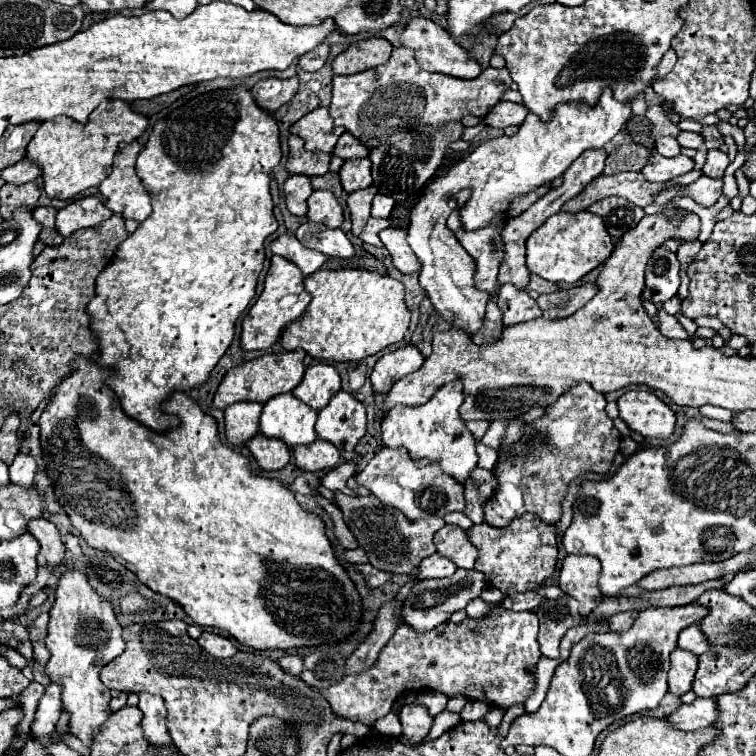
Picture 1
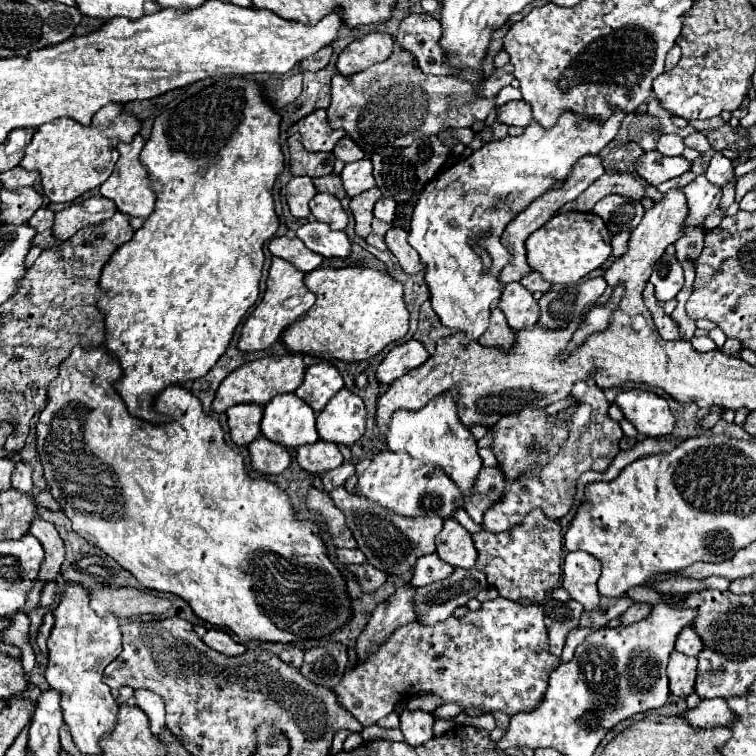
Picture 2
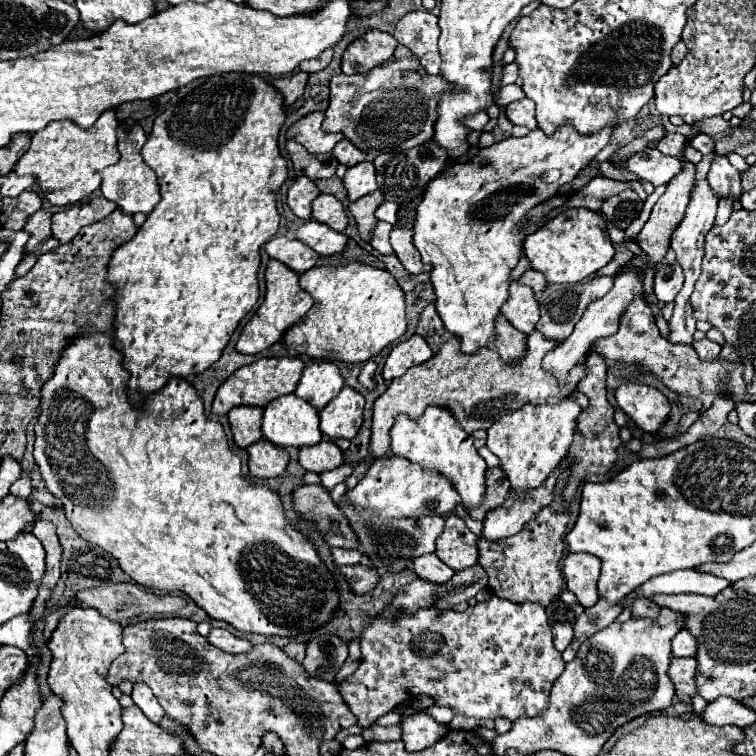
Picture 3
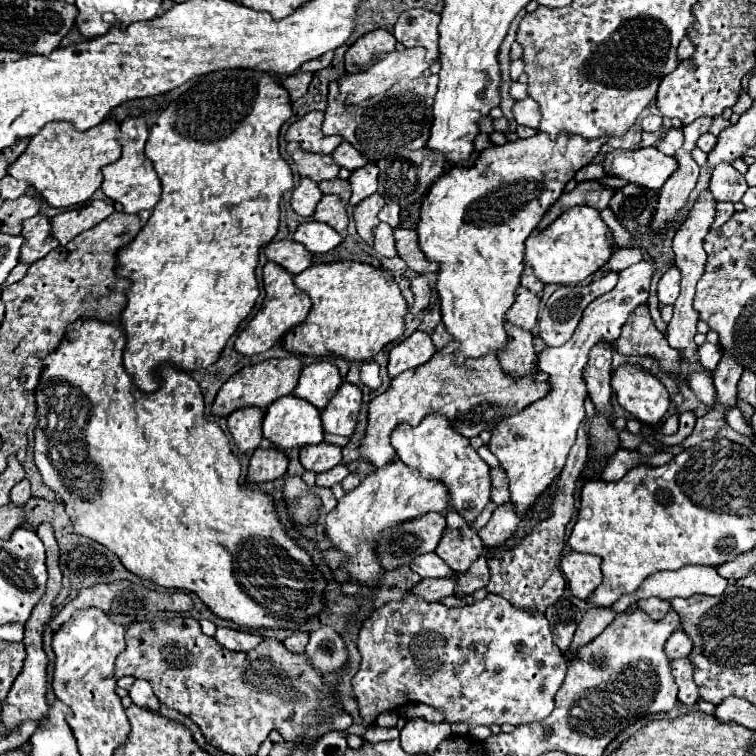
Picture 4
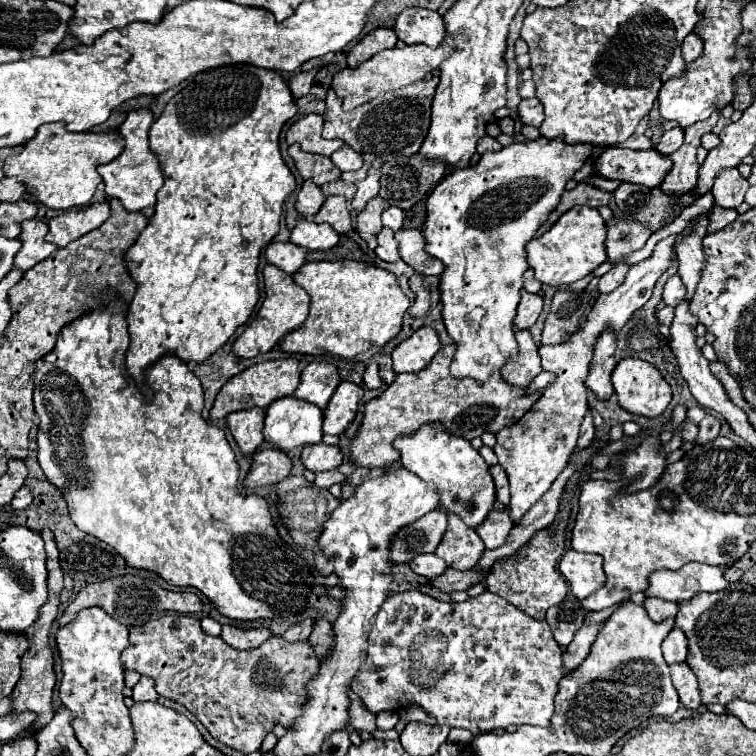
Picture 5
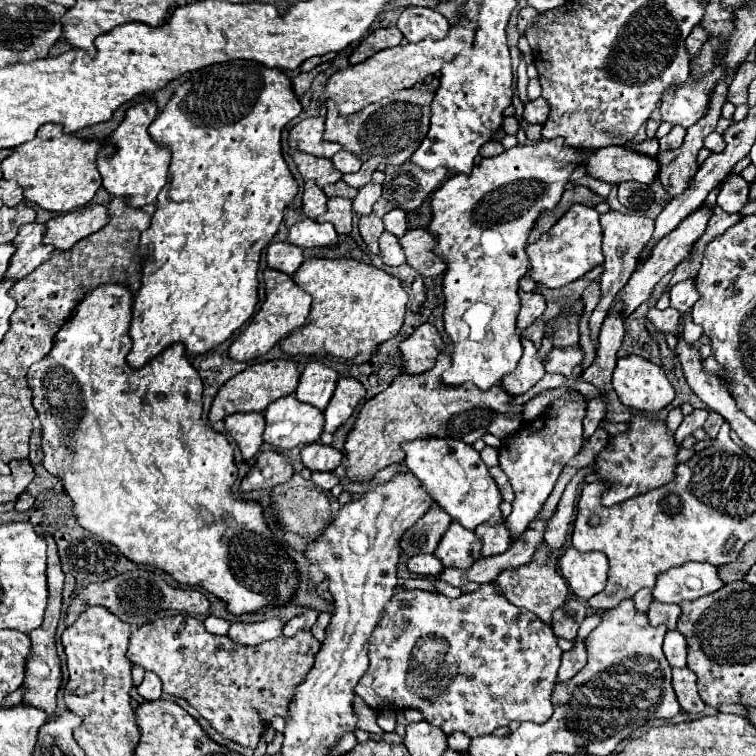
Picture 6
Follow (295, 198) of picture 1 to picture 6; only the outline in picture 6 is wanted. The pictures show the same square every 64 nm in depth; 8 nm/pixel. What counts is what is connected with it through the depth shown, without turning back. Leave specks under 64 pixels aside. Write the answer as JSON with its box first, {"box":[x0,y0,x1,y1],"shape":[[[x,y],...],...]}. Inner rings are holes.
{"box":[302,180,328,220],"shape":[[[308,180],[304,184],[304,194],[302,194],[302,210],[304,210],[304,214],[308,218],[316,220],[320,214],[326,212],[326,202],[328,202],[326,194],[312,180]]]}

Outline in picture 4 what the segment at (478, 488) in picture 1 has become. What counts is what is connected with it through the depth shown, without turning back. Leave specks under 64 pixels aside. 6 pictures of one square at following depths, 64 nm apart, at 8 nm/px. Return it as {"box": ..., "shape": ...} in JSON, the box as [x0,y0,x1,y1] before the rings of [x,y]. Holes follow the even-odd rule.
{"box":[490,466,510,506],"shape":[[[500,466],[490,468],[490,478],[492,478],[492,494],[490,494],[490,500],[496,506],[508,502],[510,500],[510,496],[508,496],[508,478],[504,476],[504,470]]]}

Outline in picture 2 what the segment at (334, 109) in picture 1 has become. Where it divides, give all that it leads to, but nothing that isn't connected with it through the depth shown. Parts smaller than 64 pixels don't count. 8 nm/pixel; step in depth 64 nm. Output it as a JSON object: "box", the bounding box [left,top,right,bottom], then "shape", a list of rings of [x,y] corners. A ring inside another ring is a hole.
{"box":[328,48,512,156],"shape":[[[396,48],[386,62],[374,64],[360,74],[334,74],[328,118],[332,128],[344,128],[346,134],[372,156],[386,146],[402,148],[416,138],[438,134],[444,128],[470,128],[476,120],[484,122],[488,112],[496,106],[494,98],[512,80],[510,64],[496,68],[480,84],[456,76],[424,74],[408,50]]]}

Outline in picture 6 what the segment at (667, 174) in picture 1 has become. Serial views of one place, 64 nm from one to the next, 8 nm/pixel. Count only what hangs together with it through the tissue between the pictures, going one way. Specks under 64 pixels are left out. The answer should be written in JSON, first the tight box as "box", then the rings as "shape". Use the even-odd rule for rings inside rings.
{"box":[588,146,660,184],"shape":[[[606,146],[590,154],[588,158],[588,176],[620,184],[626,180],[652,184],[660,172],[656,156],[638,154],[624,146]]]}

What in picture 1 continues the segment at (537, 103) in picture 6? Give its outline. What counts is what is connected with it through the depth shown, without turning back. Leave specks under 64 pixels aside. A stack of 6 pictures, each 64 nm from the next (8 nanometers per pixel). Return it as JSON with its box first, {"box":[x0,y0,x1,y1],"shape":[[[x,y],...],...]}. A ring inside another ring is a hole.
{"box":[484,100,528,128],"shape":[[[500,100],[496,106],[492,106],[488,110],[488,114],[484,116],[484,124],[494,126],[494,128],[520,126],[526,114],[528,114],[528,110],[522,104],[514,104],[514,102]]]}

